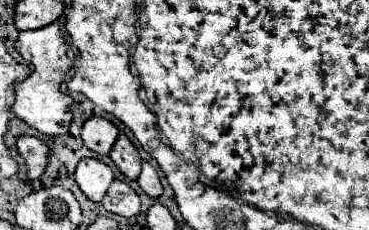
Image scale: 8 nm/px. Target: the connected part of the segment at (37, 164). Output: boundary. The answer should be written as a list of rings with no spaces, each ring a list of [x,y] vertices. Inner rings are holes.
[[[19,137],[17,139],[17,149],[19,149],[19,155],[25,159],[27,163],[27,177],[33,181],[33,179],[39,179],[41,173],[45,171],[47,167],[47,157],[51,153],[49,145],[39,141],[37,137]]]

